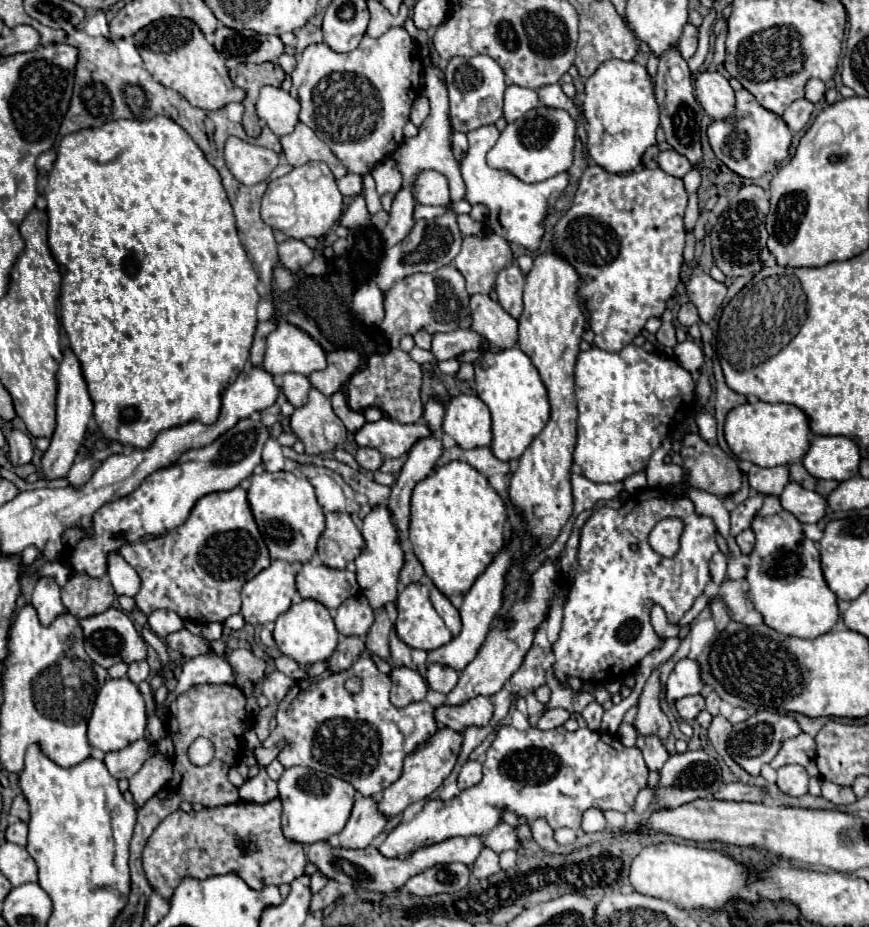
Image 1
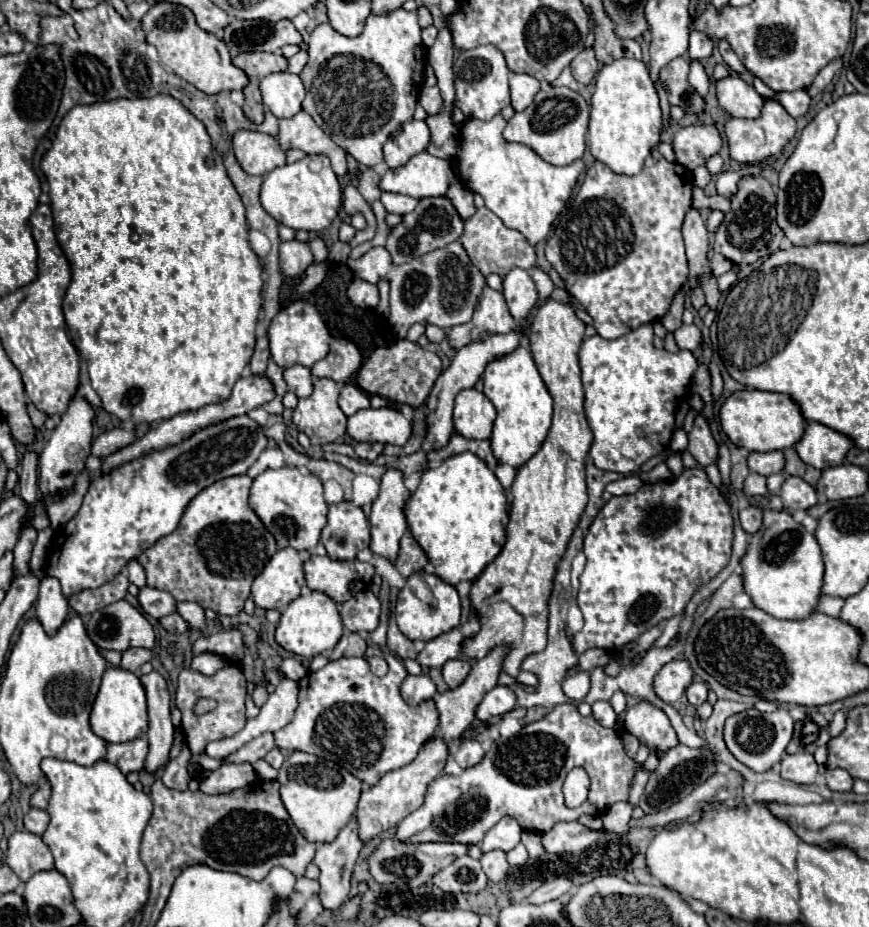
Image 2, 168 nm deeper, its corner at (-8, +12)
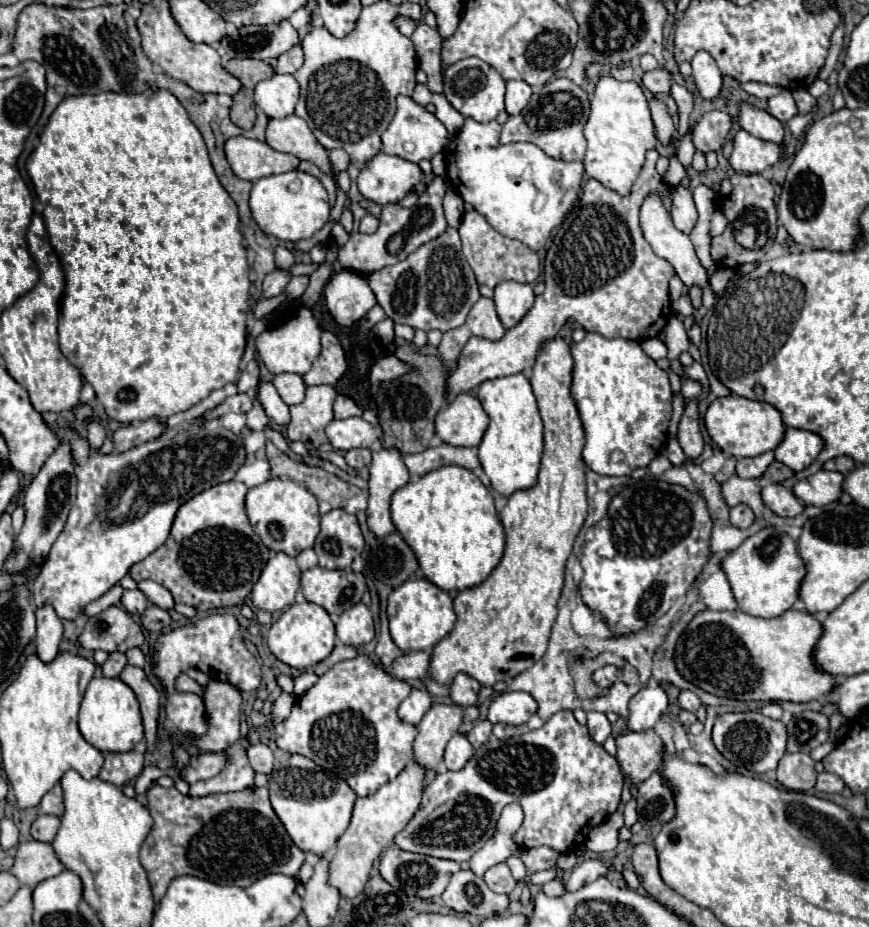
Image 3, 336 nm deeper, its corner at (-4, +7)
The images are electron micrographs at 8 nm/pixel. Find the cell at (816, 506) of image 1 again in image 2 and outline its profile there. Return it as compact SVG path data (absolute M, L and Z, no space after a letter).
M788 476L784 480L780 488L780 498L782 498L784 508L802 508L802 510L812 508L818 502L814 486L810 486L798 476Z

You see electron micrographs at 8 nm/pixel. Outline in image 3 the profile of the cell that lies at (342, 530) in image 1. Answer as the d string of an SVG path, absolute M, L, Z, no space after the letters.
M332 509L322 515L322 529L314 543L320 567L346 569L362 549L364 537L356 515L350 515L344 509Z

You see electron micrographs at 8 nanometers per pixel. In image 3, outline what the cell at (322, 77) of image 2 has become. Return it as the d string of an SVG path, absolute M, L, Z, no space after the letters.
M378 1L362 9L356 29L344 39L332 37L324 27L314 27L302 39L306 61L294 73L300 83L296 115L308 123L326 149L344 149L352 165L358 167L382 151L380 137L394 119L396 97L410 97L416 87L416 51L412 41L394 25L396 17L420 21L422 9L418 3L390 5Z

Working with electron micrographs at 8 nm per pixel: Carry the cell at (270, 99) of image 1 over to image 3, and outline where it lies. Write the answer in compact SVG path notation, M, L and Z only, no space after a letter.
M274 73L256 85L254 101L270 119L284 119L294 113L298 91L298 81L292 75Z

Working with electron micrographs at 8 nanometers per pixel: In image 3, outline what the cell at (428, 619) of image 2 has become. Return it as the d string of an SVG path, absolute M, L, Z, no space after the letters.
M408 579L388 597L388 621L390 635L402 651L432 649L454 627L456 615L452 609L452 597L428 579Z

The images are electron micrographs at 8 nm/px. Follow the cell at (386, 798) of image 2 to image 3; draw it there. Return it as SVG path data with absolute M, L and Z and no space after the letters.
M412 761L394 781L388 781L368 797L356 799L352 821L346 833L338 839L336 849L330 853L330 885L334 885L342 897L352 899L364 889L370 877L370 869L374 861L380 857L382 849L394 843L394 835L402 831L418 811L424 791L424 779L426 779L426 769L422 769L422 765Z

